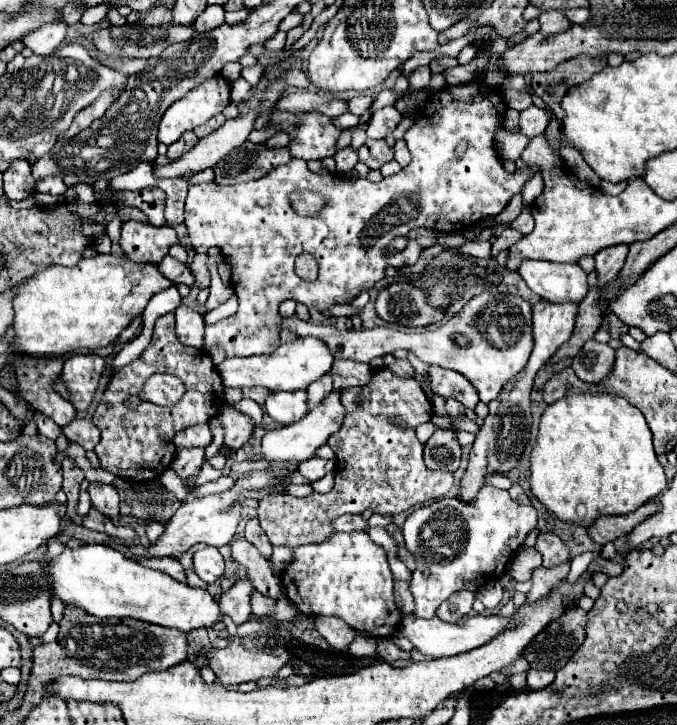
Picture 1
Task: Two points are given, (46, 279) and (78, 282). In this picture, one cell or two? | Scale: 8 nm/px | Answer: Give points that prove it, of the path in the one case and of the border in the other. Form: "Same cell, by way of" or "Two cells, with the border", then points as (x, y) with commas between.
Same cell, by way of (62, 290)

